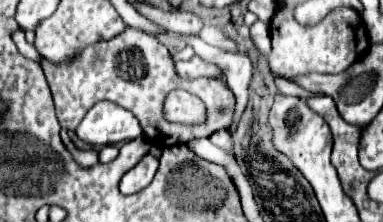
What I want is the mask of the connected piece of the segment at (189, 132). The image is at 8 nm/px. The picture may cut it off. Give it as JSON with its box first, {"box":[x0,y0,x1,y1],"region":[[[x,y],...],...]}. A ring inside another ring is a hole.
{"box":[40,26,236,146],"region":[[[126,26],[118,36],[106,42],[96,42],[96,44],[86,46],[68,62],[54,64],[42,58],[40,66],[46,74],[48,86],[54,96],[58,122],[66,130],[76,130],[76,126],[82,122],[82,116],[100,100],[110,100],[130,110],[140,120],[140,126],[146,138],[158,146],[174,146],[178,142],[184,144],[196,136],[210,136],[218,130],[218,126],[230,126],[232,116],[234,116],[236,98],[228,90],[224,80],[220,78],[182,80],[172,66],[172,58],[166,46],[160,44],[156,36],[150,36],[130,26]],[[174,88],[188,90],[196,94],[198,98],[202,98],[206,106],[206,120],[202,124],[188,126],[188,124],[170,122],[170,132],[168,132],[168,122],[162,116],[162,108],[164,108],[164,98]],[[220,108],[224,108],[224,112],[220,112]]]}

